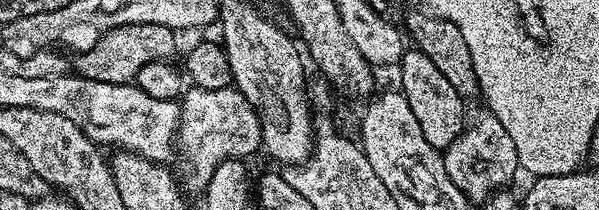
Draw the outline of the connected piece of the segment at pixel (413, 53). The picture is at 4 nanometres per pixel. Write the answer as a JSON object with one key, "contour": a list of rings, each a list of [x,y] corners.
{"contour":[[[417,49],[404,50],[403,58],[397,64],[399,71],[398,90],[402,91],[405,101],[409,101],[409,109],[413,109],[413,117],[417,117],[417,125],[421,125],[421,133],[429,145],[445,149],[457,141],[463,128],[464,96],[449,85],[449,80],[437,70],[437,65],[425,57]]]}

